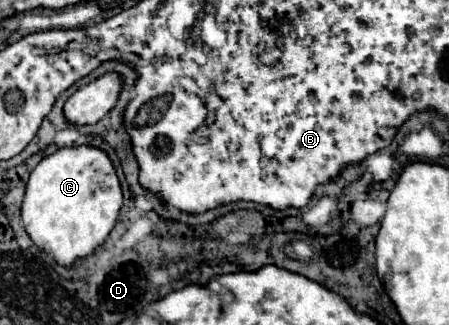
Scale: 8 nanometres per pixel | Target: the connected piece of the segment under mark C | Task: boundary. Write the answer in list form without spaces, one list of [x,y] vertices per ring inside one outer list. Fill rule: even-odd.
[[[92,145],[64,147],[44,157],[30,173],[22,205],[22,225],[40,249],[52,253],[60,265],[70,267],[76,259],[90,255],[104,243],[122,203],[120,179],[104,149]]]

